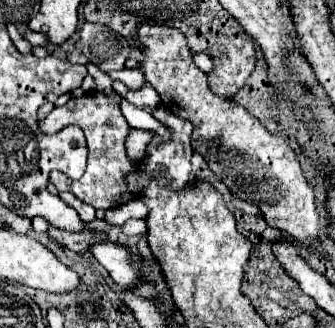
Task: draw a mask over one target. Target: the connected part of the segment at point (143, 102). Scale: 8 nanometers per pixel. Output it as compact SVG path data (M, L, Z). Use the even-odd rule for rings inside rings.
M114 82L114 90L122 98L126 98L130 104L134 104L136 108L144 108L144 110L152 110L156 106L154 102L160 100L158 94L156 94L156 90L150 84L144 84L144 88L140 88L140 90L128 90L124 84Z

